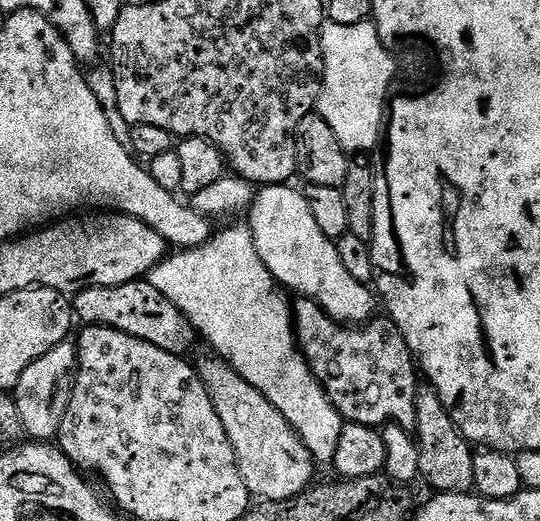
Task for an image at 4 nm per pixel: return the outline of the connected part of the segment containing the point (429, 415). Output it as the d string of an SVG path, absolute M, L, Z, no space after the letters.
M429 385L418 388L416 397L416 438L420 449L420 479L424 484L435 487L435 492L447 495L461 495L474 491L472 477L472 461L475 448L460 433L460 429L452 421L450 411L444 409L444 401L440 401L437 391Z

